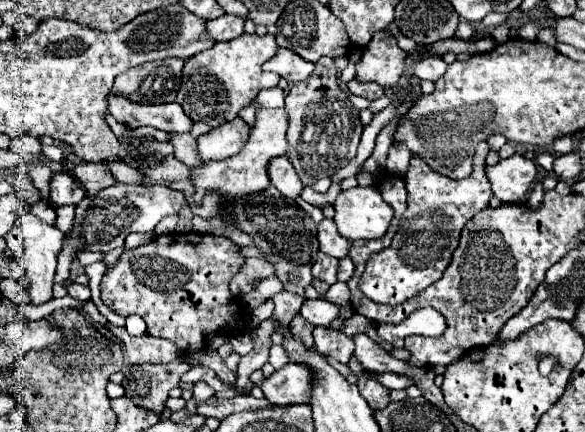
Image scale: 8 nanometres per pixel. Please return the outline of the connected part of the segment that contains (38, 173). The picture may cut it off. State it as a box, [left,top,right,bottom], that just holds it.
[30,166,50,202]

